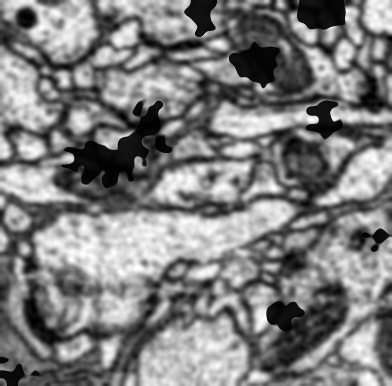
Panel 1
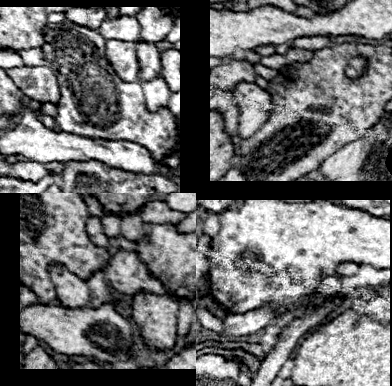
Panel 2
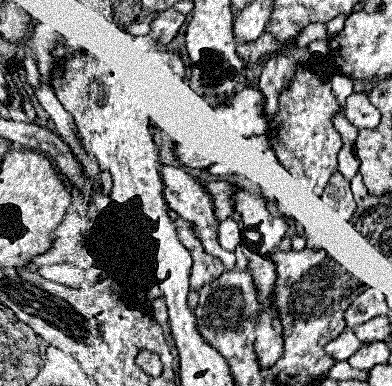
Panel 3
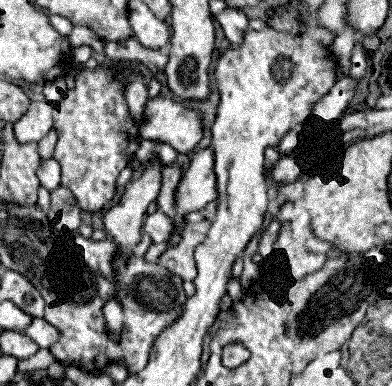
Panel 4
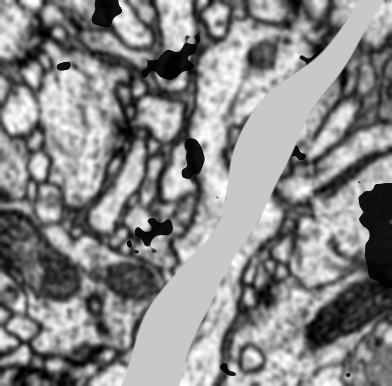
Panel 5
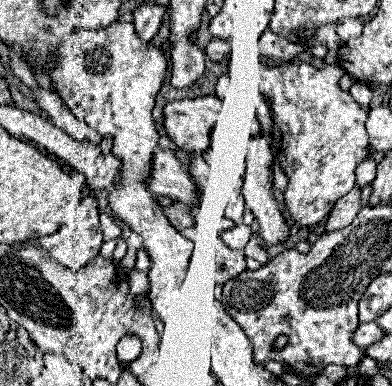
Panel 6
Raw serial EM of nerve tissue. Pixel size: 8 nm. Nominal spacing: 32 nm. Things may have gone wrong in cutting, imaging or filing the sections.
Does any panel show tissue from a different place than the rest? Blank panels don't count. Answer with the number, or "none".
none

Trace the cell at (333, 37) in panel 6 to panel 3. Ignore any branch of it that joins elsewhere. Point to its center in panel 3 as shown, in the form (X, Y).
(314, 32)

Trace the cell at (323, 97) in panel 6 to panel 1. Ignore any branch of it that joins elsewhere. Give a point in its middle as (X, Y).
(161, 91)

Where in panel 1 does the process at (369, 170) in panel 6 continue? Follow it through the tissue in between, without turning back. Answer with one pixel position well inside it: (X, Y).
(187, 53)

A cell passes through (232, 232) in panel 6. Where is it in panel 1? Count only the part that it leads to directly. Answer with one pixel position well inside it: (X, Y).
(242, 149)

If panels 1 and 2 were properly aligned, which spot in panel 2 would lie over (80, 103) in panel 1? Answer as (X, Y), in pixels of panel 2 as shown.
(126, 257)

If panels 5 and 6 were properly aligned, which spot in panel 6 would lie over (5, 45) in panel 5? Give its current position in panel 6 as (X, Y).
(378, 73)

